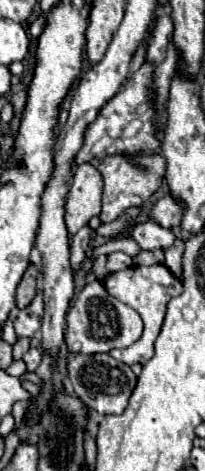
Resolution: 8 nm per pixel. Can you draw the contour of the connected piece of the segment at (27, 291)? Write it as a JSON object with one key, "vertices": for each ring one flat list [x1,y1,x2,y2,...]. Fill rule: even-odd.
{"vertices":[[34,264,28,266,28,270,24,272,20,284,18,284,18,290,16,290,16,306,22,310,26,308,32,298,36,296,36,290,38,290,38,268]]}

